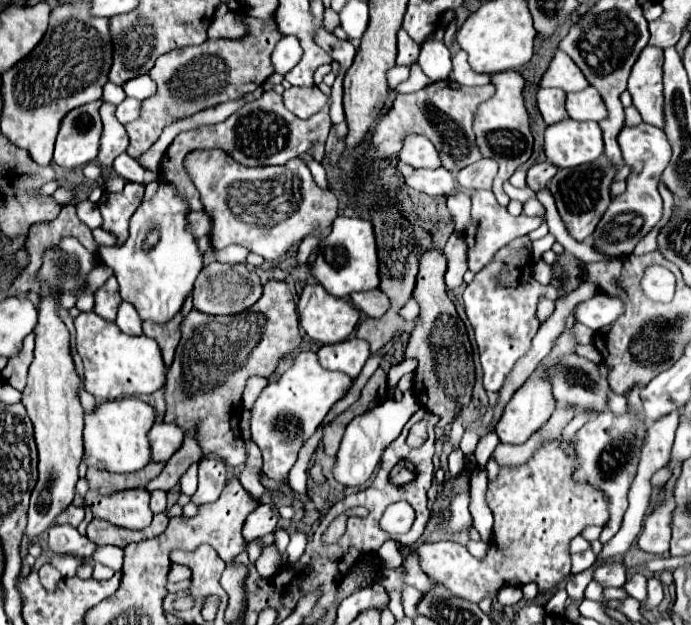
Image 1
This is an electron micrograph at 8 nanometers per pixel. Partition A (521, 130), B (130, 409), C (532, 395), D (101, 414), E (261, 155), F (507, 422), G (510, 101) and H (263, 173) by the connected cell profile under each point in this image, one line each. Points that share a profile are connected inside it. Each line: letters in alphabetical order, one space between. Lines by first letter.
A G
B D
C F
E
H

